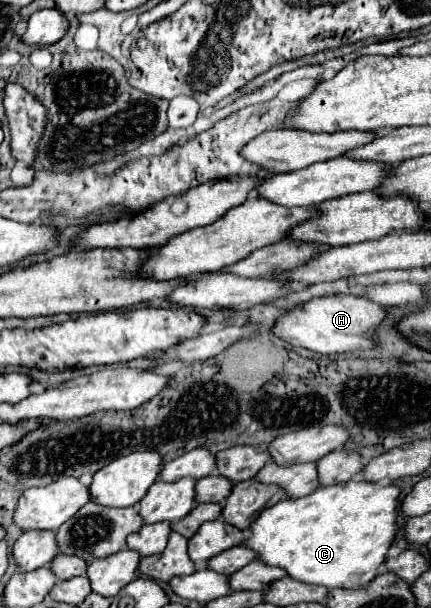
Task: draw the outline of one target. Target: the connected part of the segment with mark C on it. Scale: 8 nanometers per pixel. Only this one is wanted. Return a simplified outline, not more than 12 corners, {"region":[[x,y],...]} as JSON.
{"region":[[362,480],[264,510],[242,546],[304,584],[364,588],[400,488]]}

